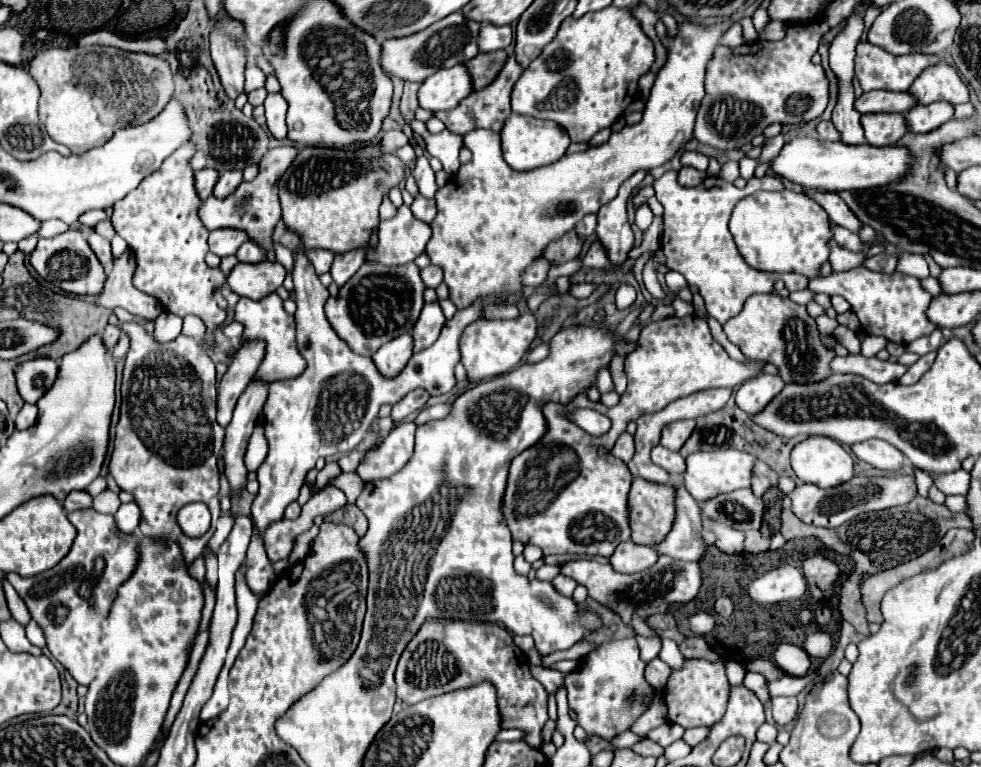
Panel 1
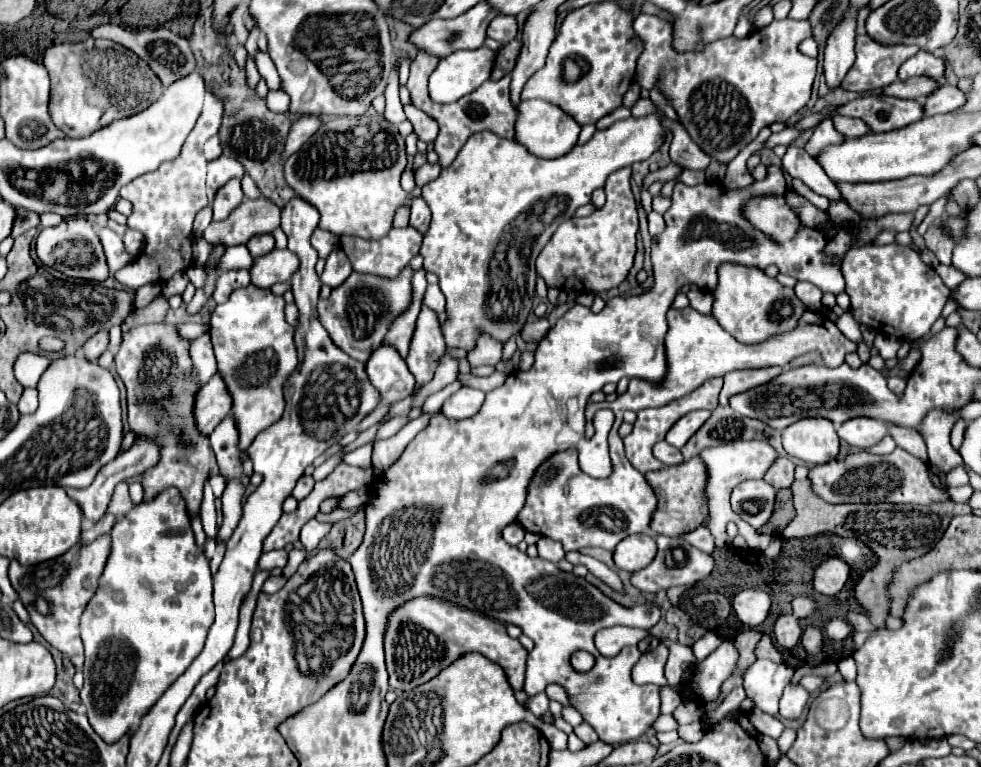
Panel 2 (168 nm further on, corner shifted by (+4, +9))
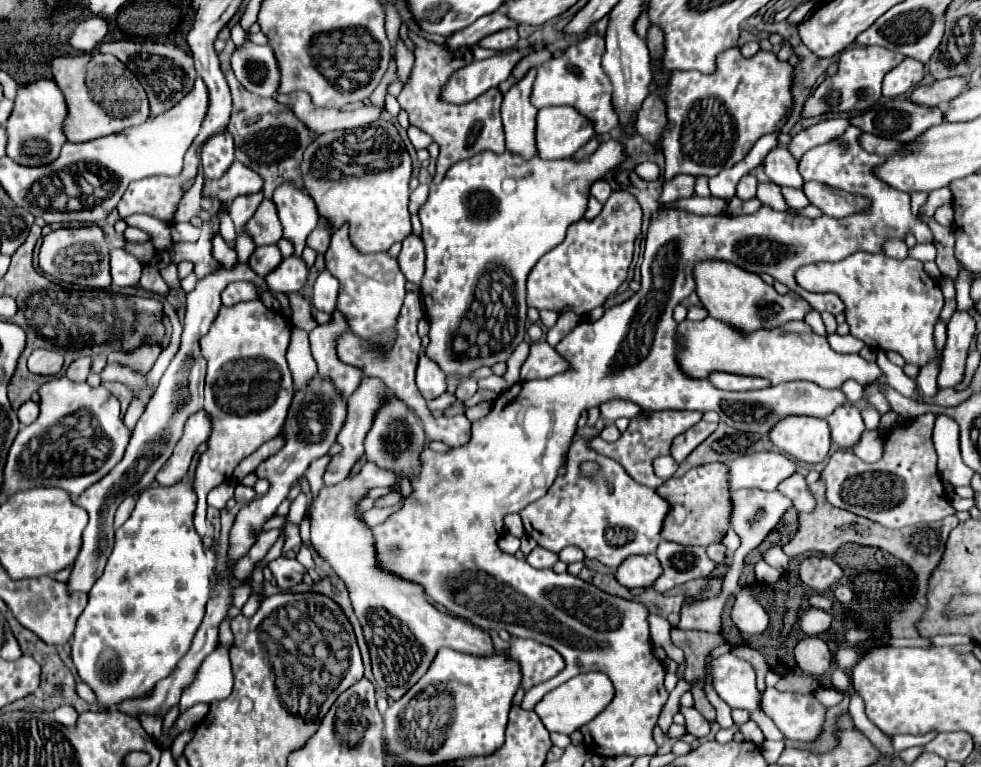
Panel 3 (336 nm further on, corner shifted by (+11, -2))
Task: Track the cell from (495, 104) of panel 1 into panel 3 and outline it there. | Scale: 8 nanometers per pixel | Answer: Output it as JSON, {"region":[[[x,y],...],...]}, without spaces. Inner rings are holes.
{"region":[[[409,33],[409,37],[415,43],[415,63],[413,63],[411,75],[409,75],[401,95],[397,97],[397,101],[399,101],[401,109],[407,111],[409,123],[413,127],[419,127],[427,135],[431,135],[431,139],[439,145],[441,151],[439,151],[439,157],[437,157],[433,183],[441,183],[441,179],[445,177],[447,169],[453,163],[469,159],[469,157],[473,157],[473,155],[477,155],[485,149],[489,149],[493,153],[505,151],[503,125],[501,125],[501,115],[499,115],[503,95],[501,95],[499,89],[489,89],[481,97],[477,97],[477,101],[471,101],[469,105],[459,105],[459,107],[445,105],[443,101],[439,101],[441,85],[447,82],[455,69],[460,69],[468,63],[472,63],[474,61],[473,54],[469,49],[459,49],[457,53],[447,53],[443,49],[443,45],[429,43],[423,37],[417,37],[415,33]]]}

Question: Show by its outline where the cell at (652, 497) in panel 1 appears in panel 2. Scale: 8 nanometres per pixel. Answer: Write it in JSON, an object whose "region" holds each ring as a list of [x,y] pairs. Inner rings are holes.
{"region":[[[698,456],[678,466],[648,472],[646,478],[652,484],[654,492],[660,494],[660,504],[650,524],[654,532],[666,536],[682,536],[688,530],[694,530],[696,526],[704,526],[704,514],[708,514],[708,510],[704,510],[704,486],[708,482],[708,470],[704,470],[704,462],[700,462]]]}

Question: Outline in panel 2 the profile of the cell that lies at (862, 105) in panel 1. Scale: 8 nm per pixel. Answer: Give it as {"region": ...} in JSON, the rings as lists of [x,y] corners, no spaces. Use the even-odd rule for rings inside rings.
{"region":[[[908,78],[908,80],[896,80],[890,86],[884,88],[884,94],[896,96],[896,98],[912,98],[918,102],[924,102],[932,90],[938,90],[940,84],[934,78]]]}

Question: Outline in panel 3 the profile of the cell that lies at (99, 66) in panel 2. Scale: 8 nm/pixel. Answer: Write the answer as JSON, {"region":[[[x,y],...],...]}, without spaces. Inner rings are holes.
{"region":[[[83,53],[75,57],[55,57],[51,61],[53,81],[65,95],[67,115],[63,133],[67,141],[81,143],[111,135],[125,127],[143,123],[149,117],[149,101],[139,79],[113,55]]]}

